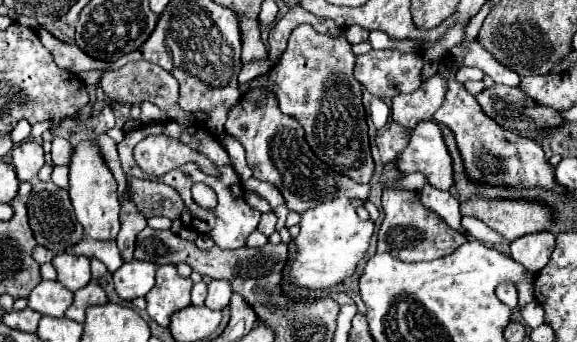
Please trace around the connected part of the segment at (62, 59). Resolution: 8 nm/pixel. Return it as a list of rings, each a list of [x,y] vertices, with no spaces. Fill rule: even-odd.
[[[34,28],[38,38],[42,40],[42,44],[50,50],[50,54],[54,56],[56,64],[60,68],[66,68],[74,74],[84,72],[84,70],[108,70],[110,62],[104,60],[92,60],[92,56],[86,56],[86,52],[80,52],[80,48],[76,48],[76,44],[68,44],[58,40],[54,34],[50,34],[46,28]]]

